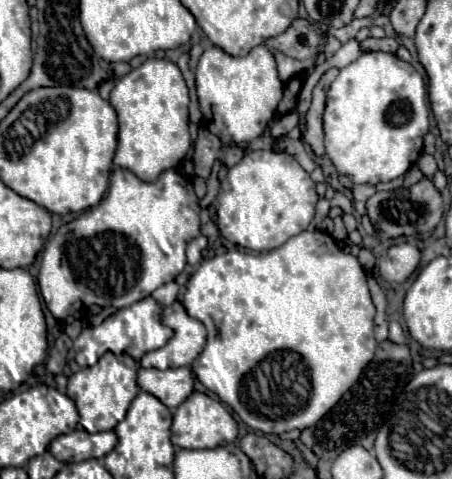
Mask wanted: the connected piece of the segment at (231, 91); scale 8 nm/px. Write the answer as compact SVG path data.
M217 46L207 48L195 68L195 86L203 120L223 144L241 144L259 138L283 98L283 82L279 80L275 58L265 46L253 48L243 58L233 58Z

